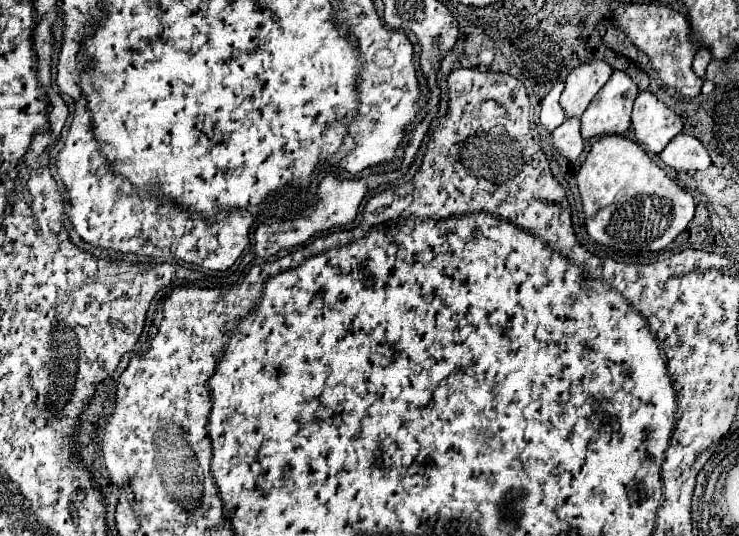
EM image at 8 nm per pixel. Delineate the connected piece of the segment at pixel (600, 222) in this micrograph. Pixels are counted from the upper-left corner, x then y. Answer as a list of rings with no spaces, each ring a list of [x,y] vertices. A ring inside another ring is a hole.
[[[622,136],[596,140],[578,172],[578,190],[588,236],[622,252],[658,252],[694,218],[694,198],[658,168],[644,148]]]

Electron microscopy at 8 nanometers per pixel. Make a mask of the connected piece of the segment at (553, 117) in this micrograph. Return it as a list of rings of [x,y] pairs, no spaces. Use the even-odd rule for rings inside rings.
[[[556,84],[556,86],[546,94],[546,98],[542,100],[540,122],[542,122],[542,126],[544,126],[548,132],[554,132],[554,130],[566,120],[562,108],[560,108],[560,104],[558,104],[558,98],[560,98],[560,94],[562,94],[562,88],[564,88],[564,84]]]

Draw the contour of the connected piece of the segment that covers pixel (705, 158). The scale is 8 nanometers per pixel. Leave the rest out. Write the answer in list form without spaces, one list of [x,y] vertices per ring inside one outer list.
[[[678,134],[660,154],[662,162],[666,166],[670,166],[676,172],[688,172],[688,170],[706,170],[712,162],[710,156],[706,152],[706,148],[702,146],[700,140],[696,140],[694,136],[686,136],[686,134]]]

